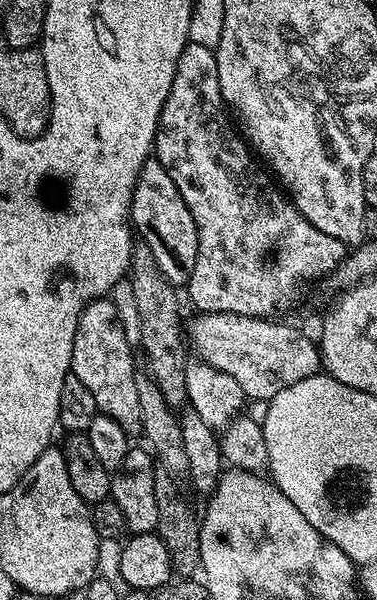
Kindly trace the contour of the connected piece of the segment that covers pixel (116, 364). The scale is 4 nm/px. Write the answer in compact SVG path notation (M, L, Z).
M102 297L91 300L83 309L75 329L69 366L71 373L79 377L79 381L83 381L83 385L87 385L87 390L94 395L98 412L111 417L111 421L119 421L130 437L142 430L139 389L135 389L139 371L133 364L133 351L134 344L129 343L111 299Z

